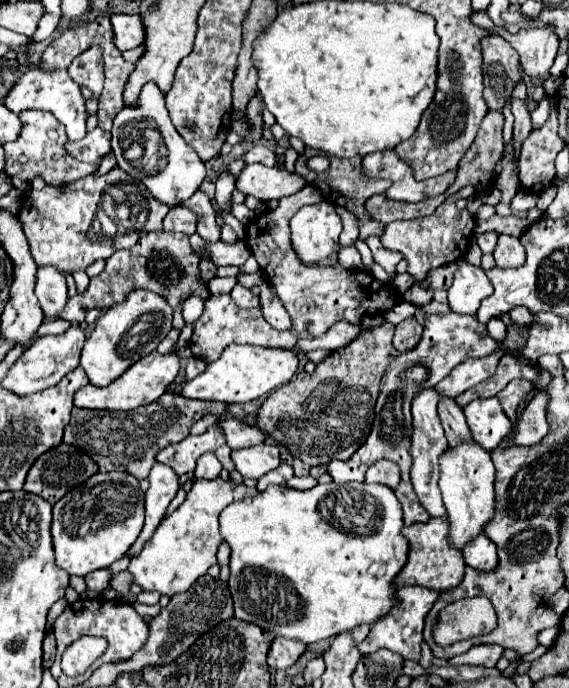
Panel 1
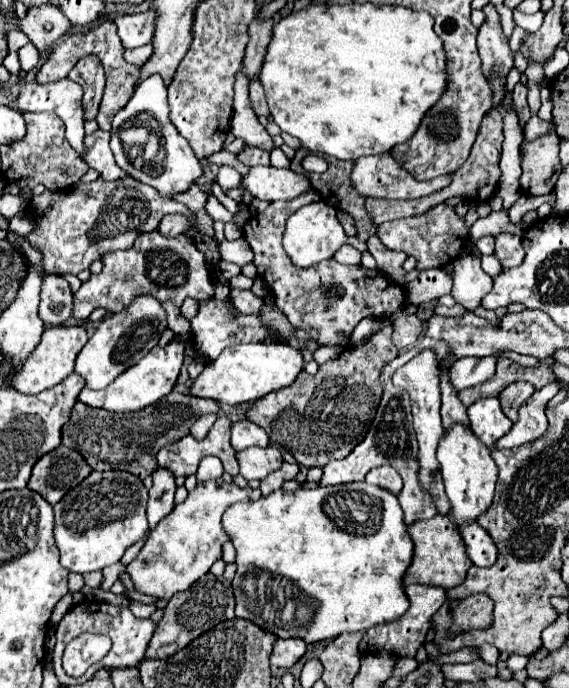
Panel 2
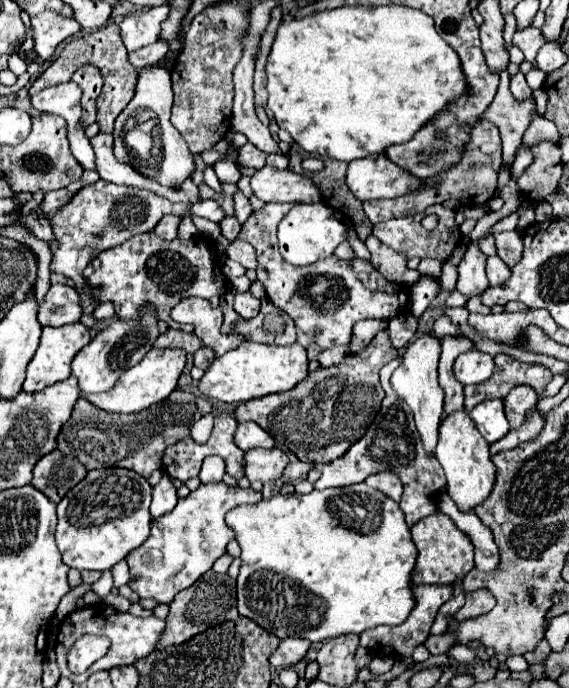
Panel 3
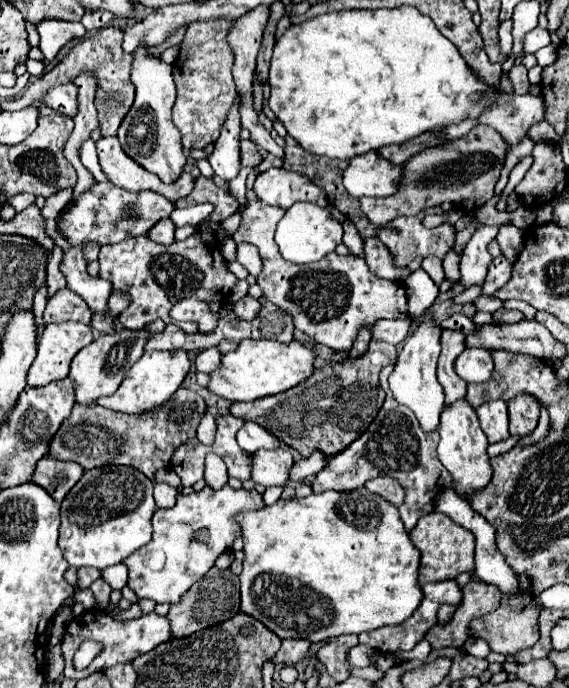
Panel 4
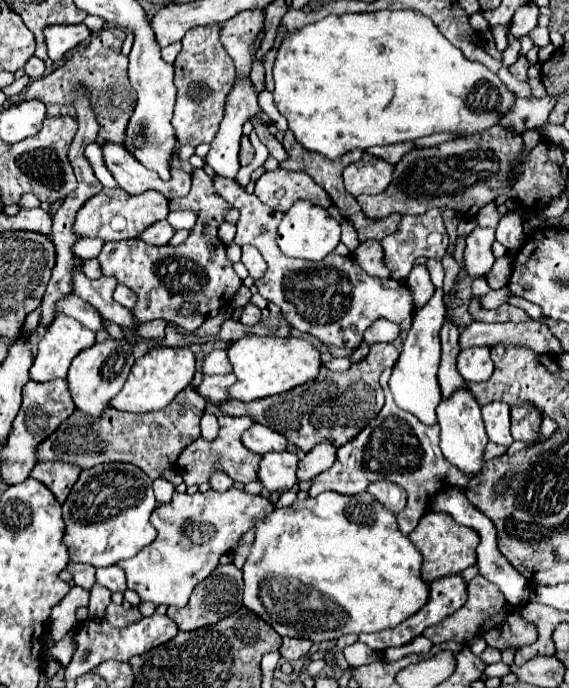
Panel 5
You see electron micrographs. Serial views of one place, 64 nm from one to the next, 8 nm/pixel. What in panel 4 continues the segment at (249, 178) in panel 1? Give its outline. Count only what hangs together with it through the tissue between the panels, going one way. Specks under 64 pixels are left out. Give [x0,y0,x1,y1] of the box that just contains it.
[254,168,328,210]

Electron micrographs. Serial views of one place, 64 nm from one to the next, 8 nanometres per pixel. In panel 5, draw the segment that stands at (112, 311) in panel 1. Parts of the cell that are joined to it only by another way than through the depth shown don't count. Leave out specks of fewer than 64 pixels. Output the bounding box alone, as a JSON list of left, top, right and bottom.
[66,334,136,416]

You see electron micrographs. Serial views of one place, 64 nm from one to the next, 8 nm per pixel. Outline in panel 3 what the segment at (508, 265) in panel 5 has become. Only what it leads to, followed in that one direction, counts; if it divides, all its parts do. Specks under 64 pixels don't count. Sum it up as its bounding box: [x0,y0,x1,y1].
[466,256,510,314]

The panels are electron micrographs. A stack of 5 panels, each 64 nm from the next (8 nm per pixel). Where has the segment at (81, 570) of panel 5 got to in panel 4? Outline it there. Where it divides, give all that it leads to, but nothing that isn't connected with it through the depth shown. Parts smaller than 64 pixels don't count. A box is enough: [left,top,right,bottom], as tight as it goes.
[78,568,100,588]

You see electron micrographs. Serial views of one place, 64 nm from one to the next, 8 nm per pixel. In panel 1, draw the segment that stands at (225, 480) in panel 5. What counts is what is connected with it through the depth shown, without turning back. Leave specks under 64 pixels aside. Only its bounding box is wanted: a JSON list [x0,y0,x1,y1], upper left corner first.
[194,454,222,480]

